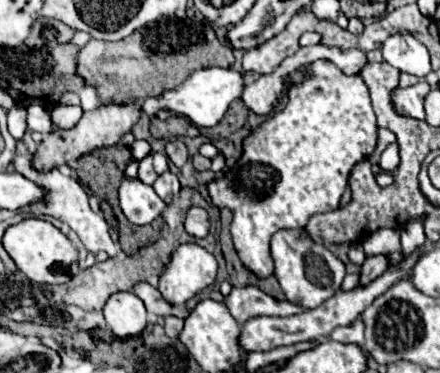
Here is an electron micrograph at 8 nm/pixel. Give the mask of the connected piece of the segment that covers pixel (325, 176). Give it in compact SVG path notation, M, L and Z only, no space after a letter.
M316 60L308 66L306 78L288 88L286 106L260 122L244 140L242 156L230 168L230 178L218 178L208 182L208 196L216 208L230 208L234 218L230 234L236 252L244 266L256 276L266 278L274 274L274 262L270 256L270 240L278 230L304 228L310 216L324 214L340 208L340 198L348 186L352 168L370 158L376 148L378 126L370 104L370 94L360 76L346 76L330 60Z

